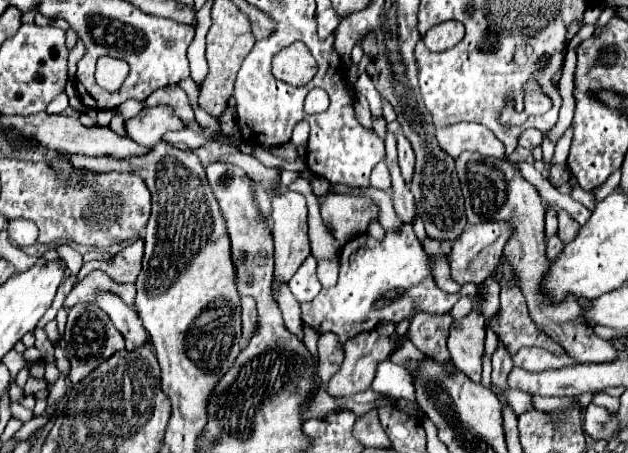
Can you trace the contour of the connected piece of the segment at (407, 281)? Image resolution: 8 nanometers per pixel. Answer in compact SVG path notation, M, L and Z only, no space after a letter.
M403 224L399 232L387 232L383 242L377 242L369 234L359 234L349 240L339 254L339 282L333 288L323 288L315 300L301 304L303 324L313 328L319 336L333 332L343 350L345 342L361 332L373 330L381 320L397 324L409 312L425 310L433 314L445 314L461 296L477 298L477 286L467 284L459 294L447 294L437 288L431 276L429 258L419 244L413 226Z

